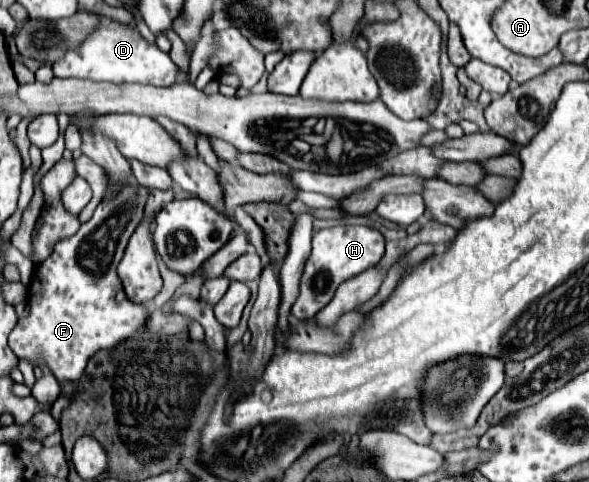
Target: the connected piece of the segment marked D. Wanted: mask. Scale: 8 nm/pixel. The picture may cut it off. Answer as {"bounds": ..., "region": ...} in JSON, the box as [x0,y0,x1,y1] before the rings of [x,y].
{"bounds":[54,17,180,87],"region":[[[100,17],[100,27],[74,51],[68,51],[60,61],[54,63],[56,77],[80,77],[92,81],[110,83],[140,83],[166,87],[174,85],[180,69],[172,63],[168,53],[162,53],[156,45],[150,45],[132,25],[124,25],[110,17]]]}

